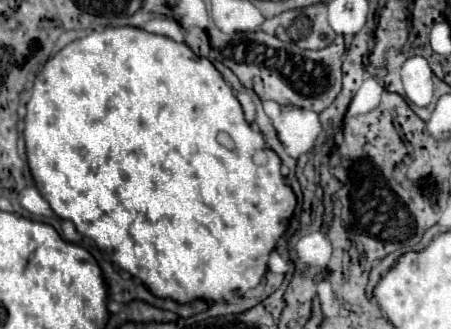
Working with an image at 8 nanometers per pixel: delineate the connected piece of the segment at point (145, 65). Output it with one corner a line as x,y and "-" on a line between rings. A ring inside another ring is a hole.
136,27
96,29
90,35
72,41
70,45
60,49
52,59
48,59
40,75
34,79
32,99
26,105
22,135
26,141
26,159
30,159
34,183
52,207
52,211
60,219
72,221
80,235
90,237
100,249
110,255
110,259
120,269
128,271
132,277
138,277
156,297
172,299
176,303
192,303
198,299
230,301
234,297
244,297
246,291
260,285
268,273
268,257
274,251
274,245
286,233
288,223
294,217
298,205
294,191
288,187
280,171
282,163
278,155
272,149
266,149
264,135
244,119
240,101
236,99
232,87
216,71
216,67
208,59
198,57
188,45
-
220,131
228,133
234,139
236,153
224,149
216,141
216,135

